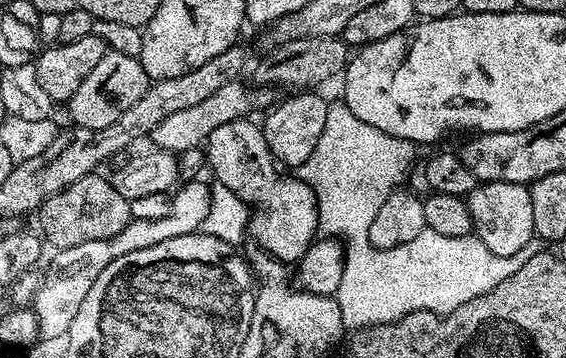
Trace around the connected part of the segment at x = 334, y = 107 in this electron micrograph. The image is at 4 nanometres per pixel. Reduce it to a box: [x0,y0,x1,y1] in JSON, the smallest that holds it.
[300,101,544,329]

